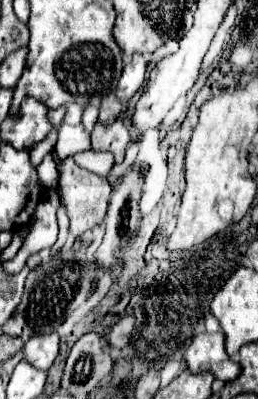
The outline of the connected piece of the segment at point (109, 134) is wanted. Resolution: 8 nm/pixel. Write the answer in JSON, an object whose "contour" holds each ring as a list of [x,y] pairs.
{"contour":[[[124,105],[122,113],[118,115],[118,119],[114,119],[114,123],[110,123],[110,127],[106,127],[104,123],[96,123],[92,131],[92,149],[114,153],[116,163],[122,163],[126,145],[130,143],[130,131],[126,125],[126,109],[128,105]]]}

